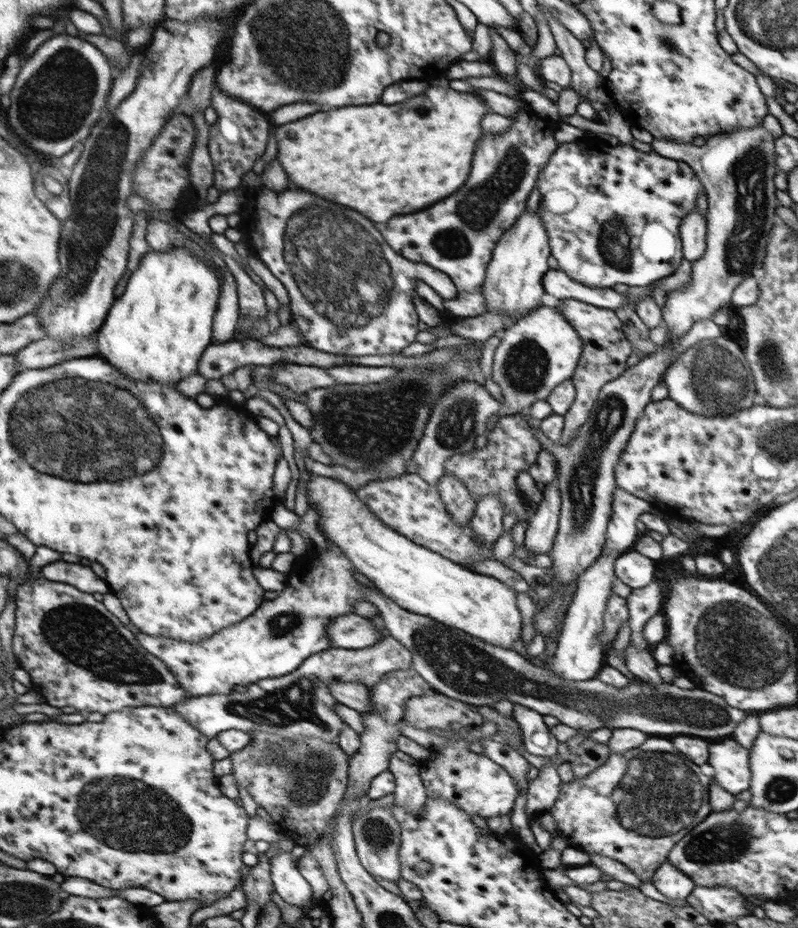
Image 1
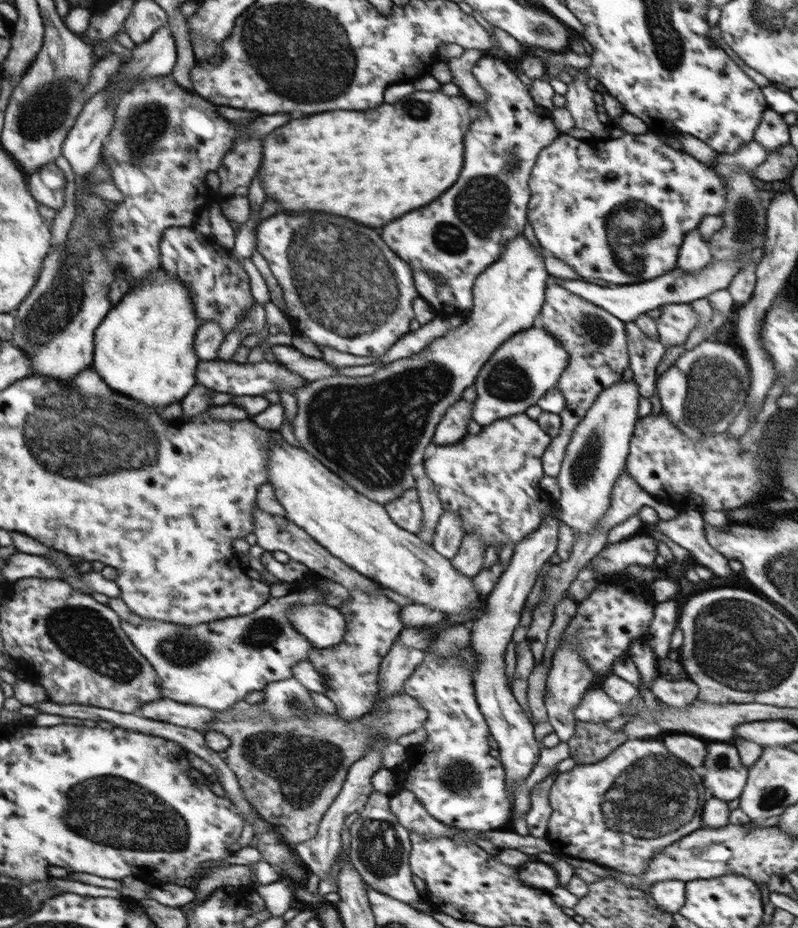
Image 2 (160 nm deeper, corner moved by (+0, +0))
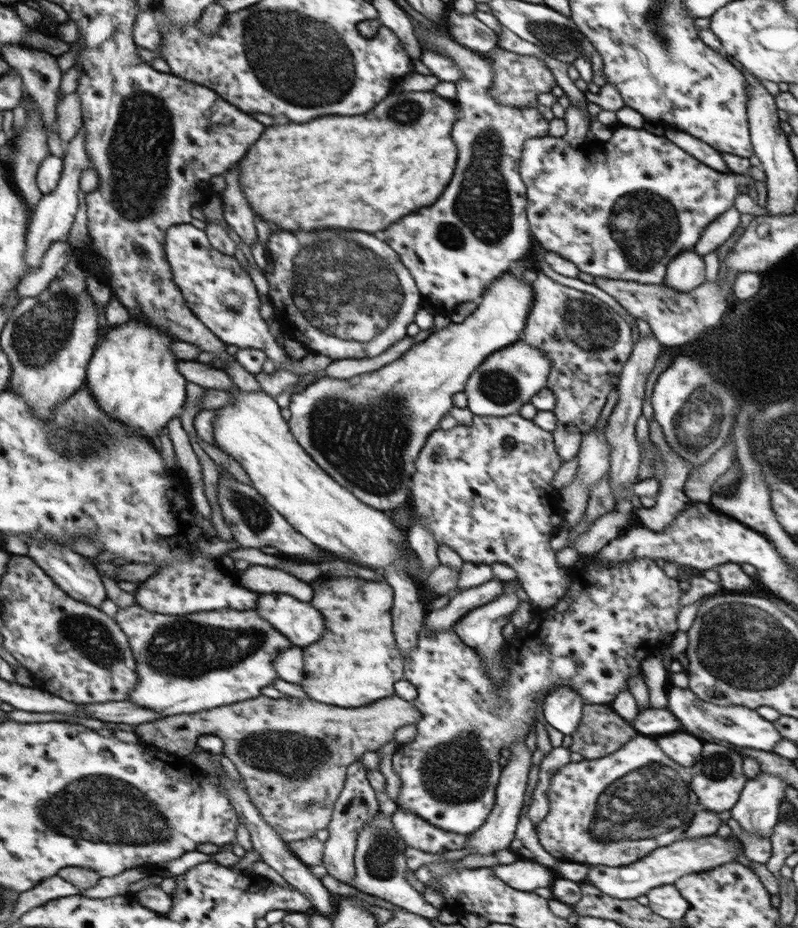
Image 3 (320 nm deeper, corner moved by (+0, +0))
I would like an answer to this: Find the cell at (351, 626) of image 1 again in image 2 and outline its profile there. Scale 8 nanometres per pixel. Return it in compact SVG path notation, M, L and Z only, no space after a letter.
M325 604L296 606L288 612L289 622L310 647L332 648L346 638L346 623L337 608Z

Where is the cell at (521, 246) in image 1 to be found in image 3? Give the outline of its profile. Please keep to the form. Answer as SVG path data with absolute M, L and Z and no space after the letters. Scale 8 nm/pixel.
M529 268L521 278L517 278L517 276L513 275L512 270L508 270L485 289L482 295L482 302L477 305L476 310L470 314L469 317L464 319L464 322L450 324L437 331L434 330L425 340L412 345L402 354L399 360L384 366L382 369L354 376L350 378L350 380L340 380L338 378L332 380L332 378L323 377L314 383L310 383L300 393L294 393L289 400L291 418L287 421L293 437L298 441L298 444L309 453L310 458L313 458L314 462L317 462L318 466L321 466L322 470L326 471L326 474L329 474L340 486L343 486L346 490L354 494L360 502L364 502L376 510L385 511L387 513L406 504L411 494L411 478L415 471L414 459L418 456L420 449L425 445L429 433L439 428L442 417L454 407L454 404L452 404L452 396L454 396L456 392L462 392L465 389L467 380L474 374L474 370L477 370L478 366L481 366L485 358L488 358L493 352L519 341L533 303L533 280L536 278L537 272L538 271Z

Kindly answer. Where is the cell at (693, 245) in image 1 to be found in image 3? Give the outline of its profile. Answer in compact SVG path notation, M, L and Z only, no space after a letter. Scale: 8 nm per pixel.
M691 248L673 258L667 266L663 284L678 292L688 292L705 282L703 257Z

